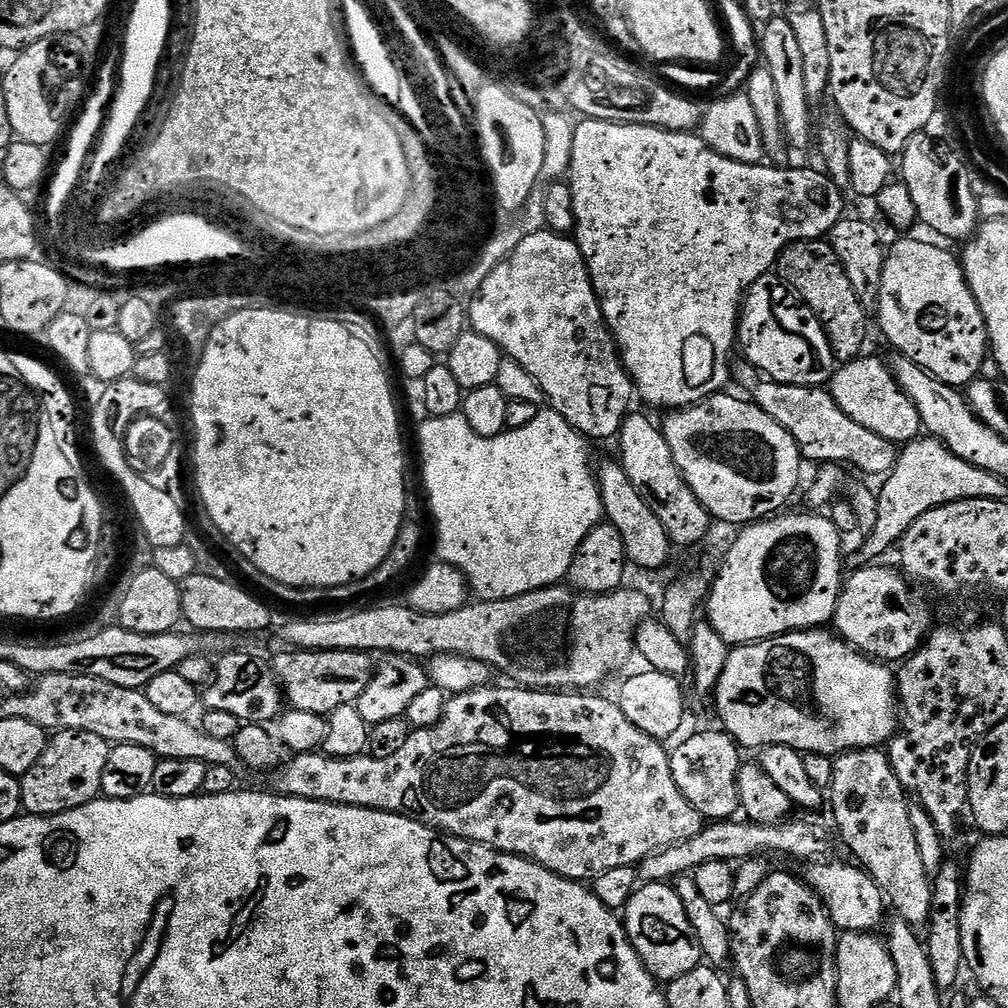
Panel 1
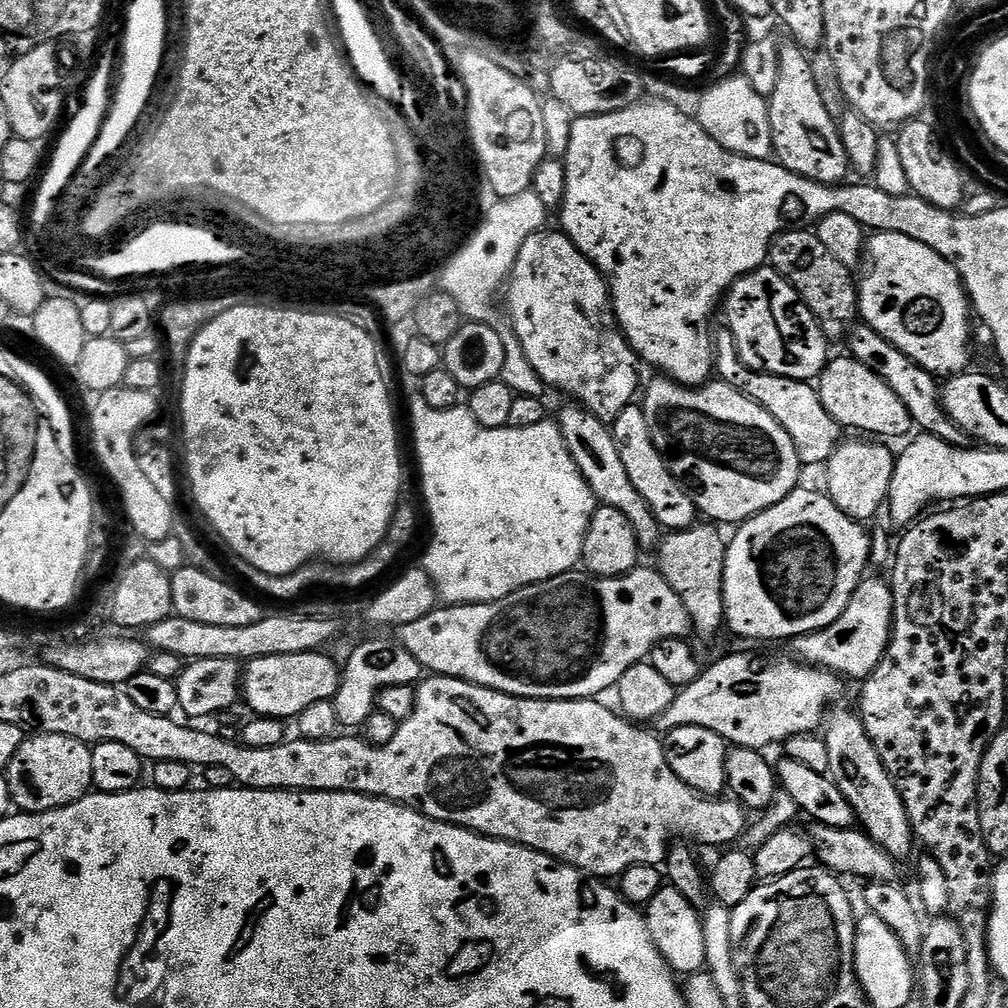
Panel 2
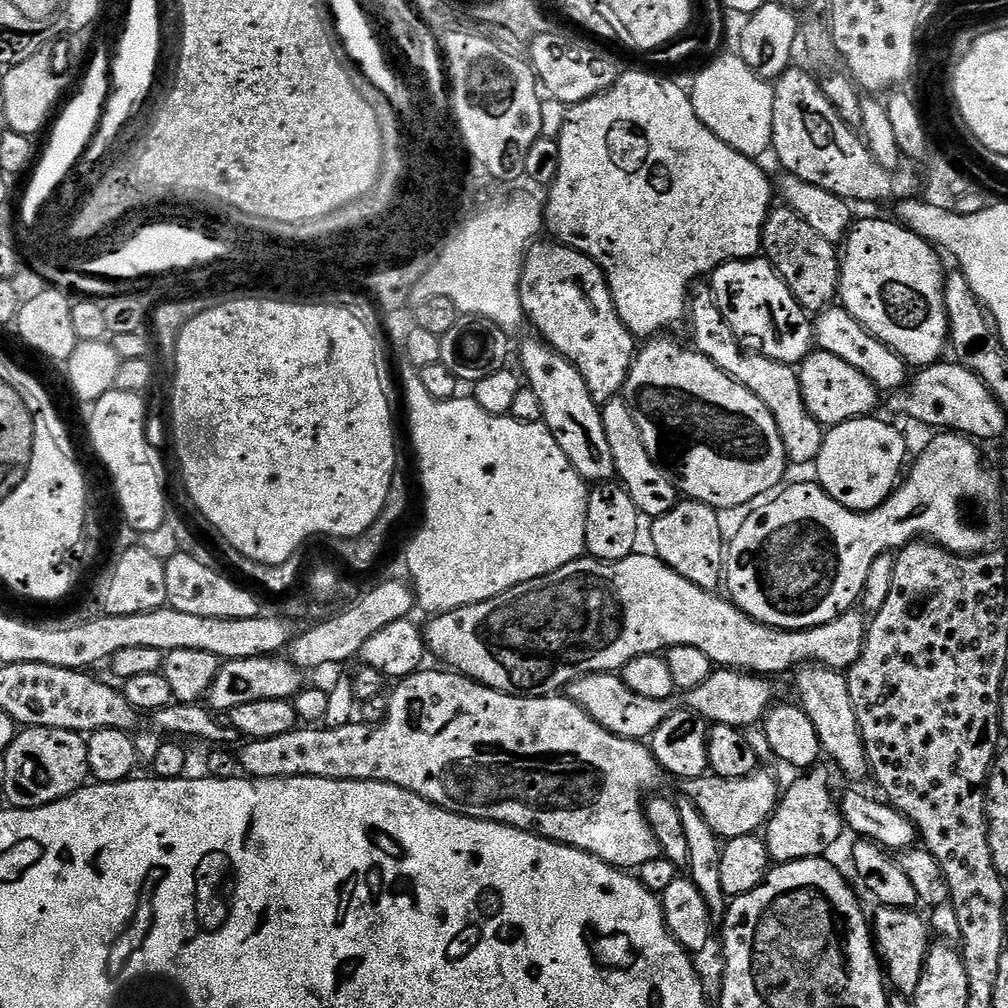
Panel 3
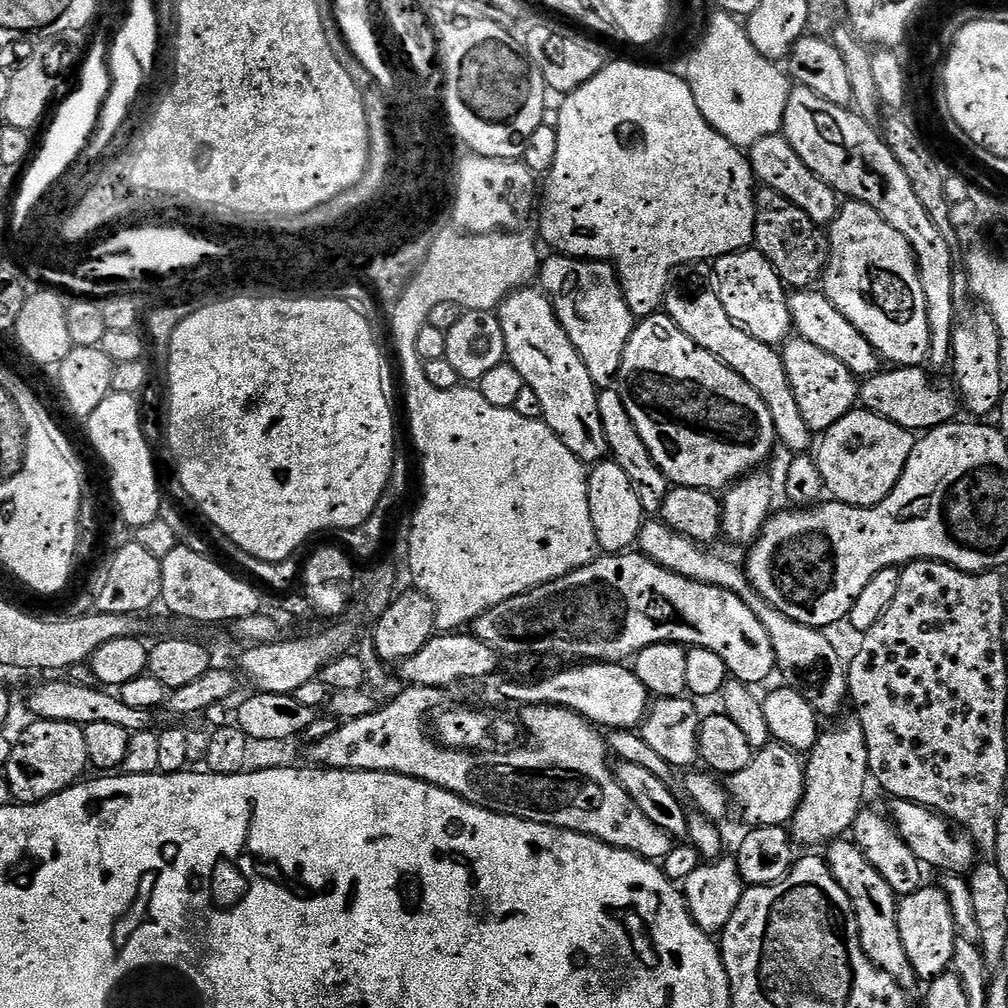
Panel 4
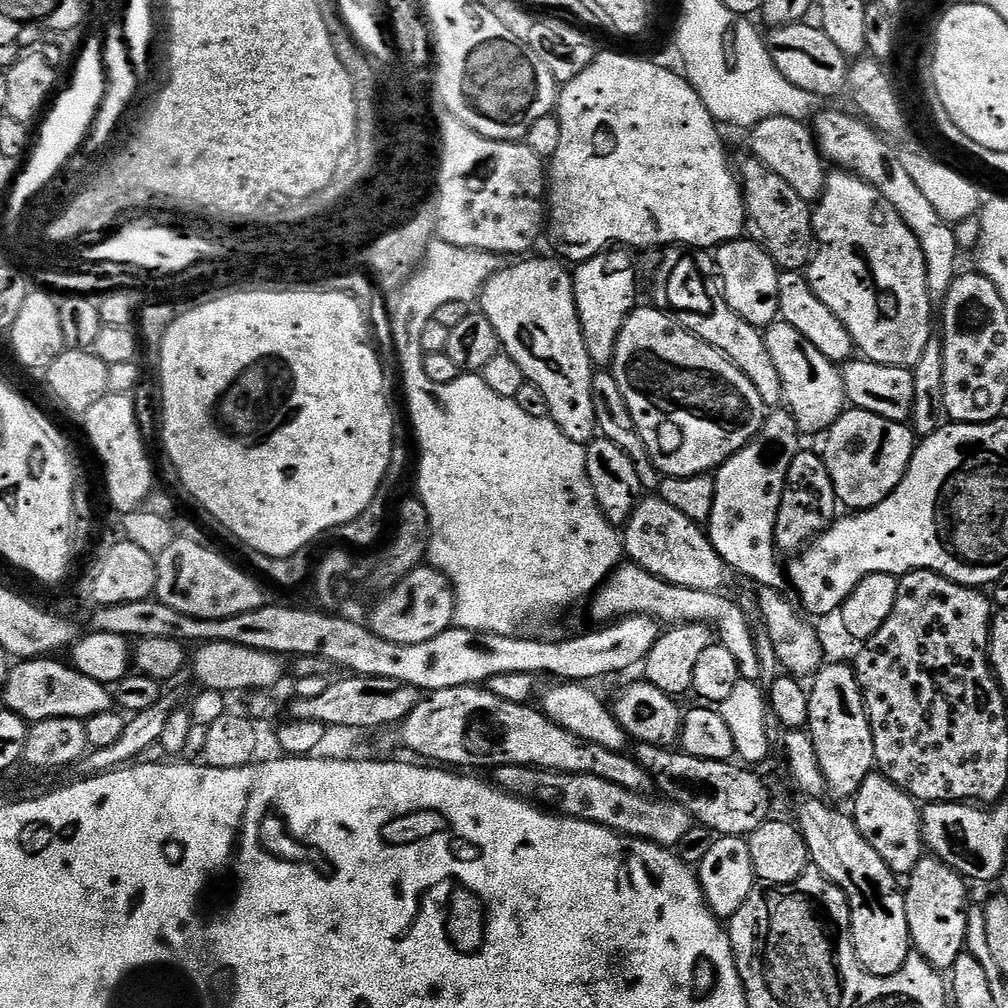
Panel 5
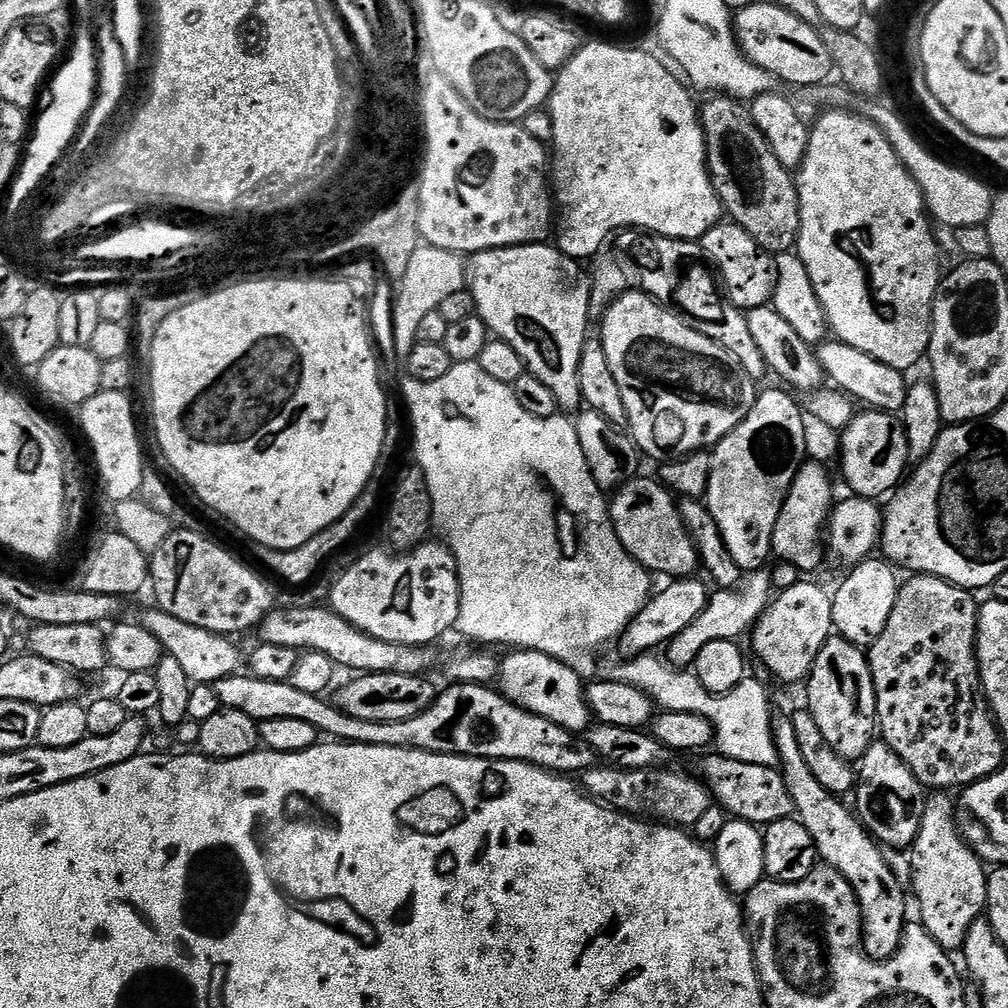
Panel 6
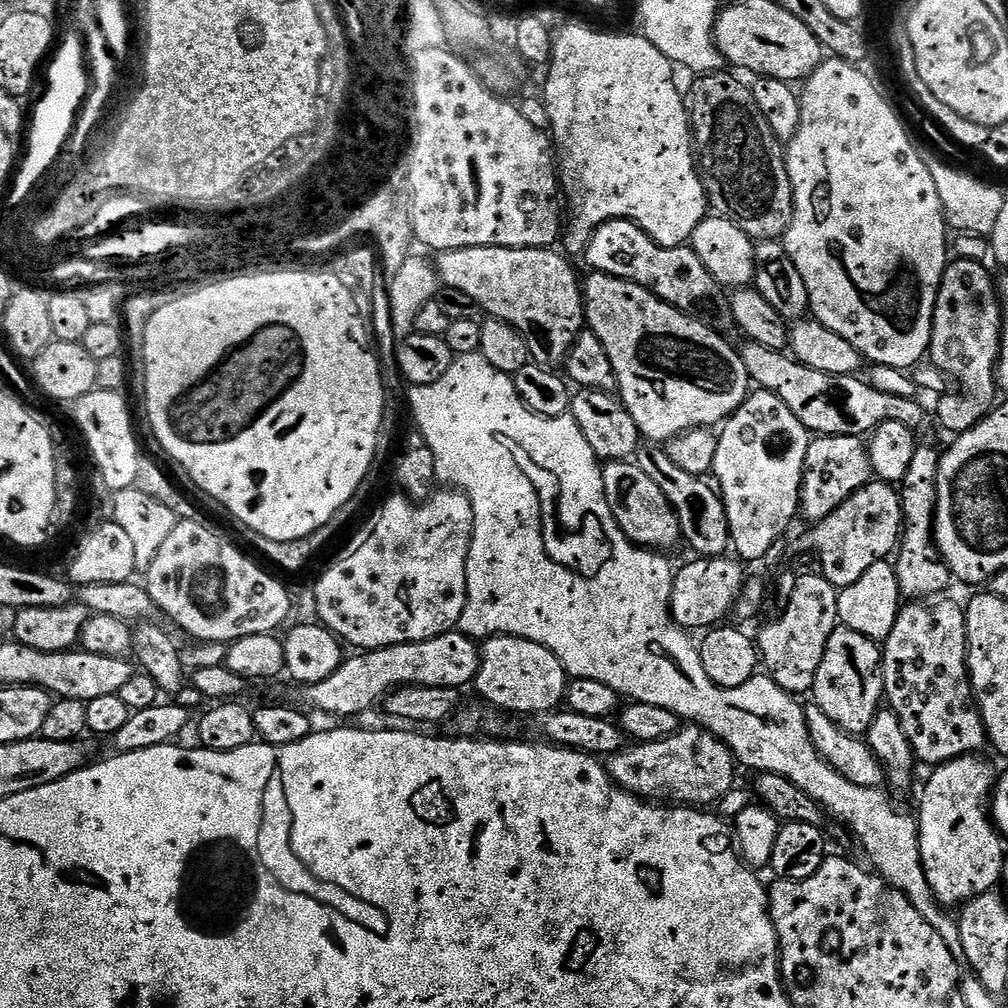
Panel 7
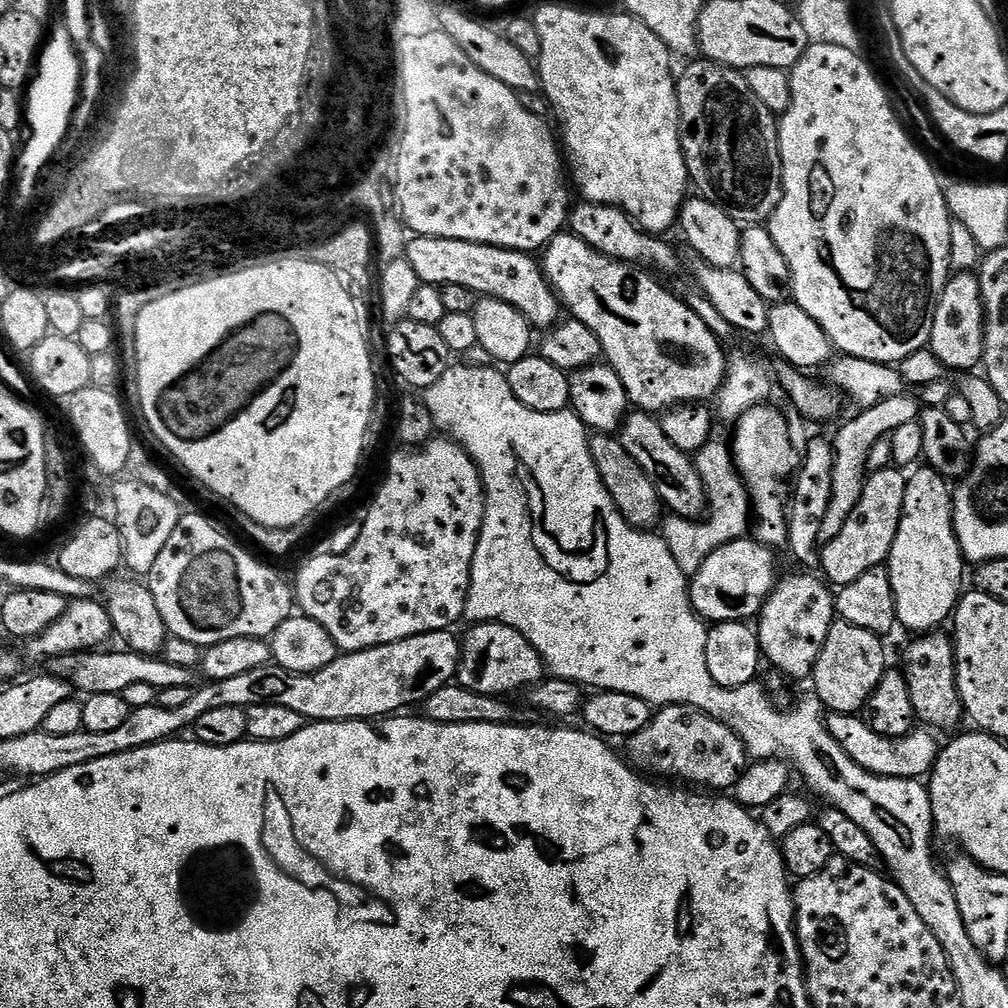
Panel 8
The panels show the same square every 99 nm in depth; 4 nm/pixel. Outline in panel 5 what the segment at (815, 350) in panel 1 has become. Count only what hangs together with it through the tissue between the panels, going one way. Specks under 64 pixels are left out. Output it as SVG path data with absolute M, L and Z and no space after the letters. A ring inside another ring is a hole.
M751 238L732 240L715 249L714 259L720 269L720 281L724 284L724 300L746 322L761 330L777 323L780 314L778 282L781 269Z

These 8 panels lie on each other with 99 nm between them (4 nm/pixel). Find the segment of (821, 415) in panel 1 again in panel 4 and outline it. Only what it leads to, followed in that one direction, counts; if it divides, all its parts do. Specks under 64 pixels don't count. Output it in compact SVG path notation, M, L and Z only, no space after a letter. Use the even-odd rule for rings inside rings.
M708 262L677 268L668 280L663 311L680 327L682 334L686 334L686 338L702 346L702 350L710 350L714 358L730 366L730 370L734 370L734 374L743 378L746 386L750 386L750 390L766 402L766 410L770 410L776 438L781 445L785 444L792 454L807 453L813 447L814 433L810 426L806 426L802 410L798 410L798 398L794 398L794 390L788 381L783 355L773 345L758 342L758 338L751 336L746 329L733 322L730 314L726 314L713 272L713 265Z

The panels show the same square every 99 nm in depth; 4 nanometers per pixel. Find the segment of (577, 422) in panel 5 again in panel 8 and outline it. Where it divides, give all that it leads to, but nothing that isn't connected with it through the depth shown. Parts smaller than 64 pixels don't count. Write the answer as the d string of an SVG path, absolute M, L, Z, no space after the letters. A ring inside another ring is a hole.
M416 236L406 244L406 258L410 266L414 266L414 274L418 274L422 284L457 284L474 290L481 297L493 296L510 306L514 306L530 321L533 329L547 330L557 323L562 316L562 304L551 284L548 283L544 269L536 264L527 252L511 252L505 248L492 248L489 244L475 244L474 242L458 242L457 240L439 240L429 236Z

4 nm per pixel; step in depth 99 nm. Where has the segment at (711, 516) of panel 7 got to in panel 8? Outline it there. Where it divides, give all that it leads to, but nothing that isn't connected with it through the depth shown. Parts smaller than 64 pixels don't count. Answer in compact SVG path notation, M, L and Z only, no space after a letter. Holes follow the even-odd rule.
M631 411L621 425L618 439L655 486L655 492L669 513L688 519L699 519L705 513L706 492L691 457L670 442L659 421L651 413Z

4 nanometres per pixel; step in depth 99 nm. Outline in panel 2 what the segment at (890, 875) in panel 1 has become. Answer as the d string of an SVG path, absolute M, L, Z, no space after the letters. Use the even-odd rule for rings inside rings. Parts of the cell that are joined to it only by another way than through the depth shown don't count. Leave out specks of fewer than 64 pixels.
M829 707L822 724L824 732L824 752L828 755L827 775L832 783L842 790L846 802L850 802L855 823L881 847L895 858L902 858L914 845L910 818L902 802L902 794L892 781L892 775L886 770L874 742L864 729L863 719L848 708Z

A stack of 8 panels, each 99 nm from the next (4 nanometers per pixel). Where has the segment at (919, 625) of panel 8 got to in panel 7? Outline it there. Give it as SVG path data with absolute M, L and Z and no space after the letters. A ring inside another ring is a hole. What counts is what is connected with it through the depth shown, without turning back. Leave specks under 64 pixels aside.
M924 442L917 443L914 450L914 458L910 458L910 470L906 470L902 483L899 485L900 505L904 507L904 527L898 545L898 551L894 556L894 565L897 574L898 586L901 597L912 602L924 602L929 598L939 597L948 588L948 583L953 583L954 577L940 559L936 550L934 539L934 521L936 518L936 479L938 478L938 466L942 452L938 447L931 448Z

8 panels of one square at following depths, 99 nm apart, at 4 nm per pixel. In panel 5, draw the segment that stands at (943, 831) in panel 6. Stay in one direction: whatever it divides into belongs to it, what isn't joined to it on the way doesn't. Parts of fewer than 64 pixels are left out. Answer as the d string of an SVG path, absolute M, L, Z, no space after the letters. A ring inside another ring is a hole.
M925 855L907 877L906 922L910 922L912 947L937 970L950 970L955 960L965 951L967 918L970 909L968 888L964 877L935 856Z

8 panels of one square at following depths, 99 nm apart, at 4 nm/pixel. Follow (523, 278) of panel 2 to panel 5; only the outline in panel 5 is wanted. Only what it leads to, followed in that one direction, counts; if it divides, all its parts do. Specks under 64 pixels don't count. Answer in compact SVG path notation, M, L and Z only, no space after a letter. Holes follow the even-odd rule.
M608 250L599 256L589 256L572 272L572 285L574 286L574 298L578 318L582 326L582 334L586 342L586 350L590 354L593 365L611 365L614 358L614 350L618 342L618 334L626 322L626 318L632 309L637 307L636 300L636 268L632 265L633 253L628 250Z

